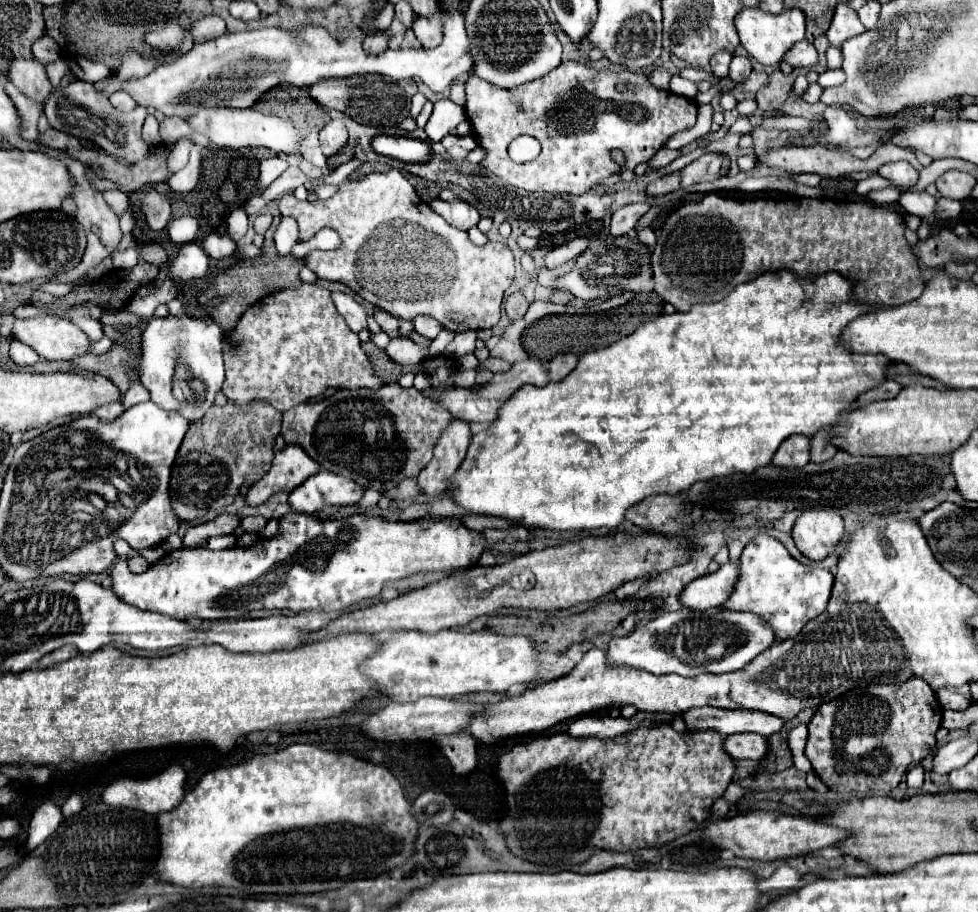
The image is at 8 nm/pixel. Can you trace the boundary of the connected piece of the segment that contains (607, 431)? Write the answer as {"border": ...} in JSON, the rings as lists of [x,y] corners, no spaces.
{"border":[[[775,270],[775,272],[765,272],[763,276],[751,280],[751,282],[747,282],[747,284],[743,284],[743,286],[737,286],[737,288],[735,288],[727,298],[723,298],[721,302],[715,302],[715,304],[695,304],[695,306],[691,306],[691,310],[687,310],[687,312],[661,314],[661,316],[657,316],[655,320],[649,320],[649,322],[641,324],[631,336],[625,336],[625,338],[617,340],[615,344],[611,344],[611,346],[607,346],[607,348],[601,348],[601,350],[593,350],[593,352],[583,354],[583,356],[579,358],[575,370],[573,370],[567,378],[563,378],[561,382],[549,382],[549,384],[543,386],[543,388],[535,388],[535,386],[529,386],[529,384],[527,384],[527,386],[521,386],[519,392],[513,394],[513,398],[505,402],[505,406],[503,406],[501,412],[499,412],[499,418],[497,418],[489,428],[481,430],[479,434],[475,434],[475,436],[471,438],[467,456],[465,456],[463,464],[459,466],[459,470],[455,472],[455,476],[453,476],[451,482],[449,482],[449,488],[453,488],[449,496],[451,496],[459,506],[463,506],[463,508],[469,510],[469,512],[475,512],[475,514],[491,514],[491,516],[505,516],[505,518],[513,520],[515,524],[519,524],[519,526],[539,526],[539,528],[545,528],[545,530],[591,530],[591,528],[603,528],[603,526],[605,526],[605,528],[609,528],[609,530],[617,530],[619,524],[625,520],[625,510],[631,508],[631,506],[635,506],[639,500],[643,500],[643,498],[647,498],[647,496],[653,496],[653,494],[677,494],[677,492],[683,492],[683,490],[691,488],[695,482],[707,480],[707,478],[721,478],[721,476],[731,476],[731,474],[751,474],[751,472],[755,472],[759,466],[765,466],[765,464],[771,462],[773,454],[777,452],[777,448],[781,446],[783,440],[787,440],[787,438],[793,436],[793,434],[813,436],[815,432],[823,430],[825,426],[831,426],[831,424],[835,426],[835,424],[837,424],[837,416],[839,416],[841,412],[845,412],[845,410],[847,410],[847,408],[849,408],[863,392],[867,392],[867,390],[871,390],[871,388],[877,388],[883,380],[887,380],[887,366],[889,366],[893,360],[889,360],[889,358],[883,356],[883,354],[853,354],[853,352],[845,350],[843,344],[841,344],[841,340],[839,340],[839,338],[841,338],[841,332],[845,330],[845,326],[847,326],[853,318],[859,318],[861,314],[867,314],[867,312],[873,312],[873,310],[877,310],[877,306],[861,304],[861,302],[857,302],[857,300],[853,298],[853,284],[847,282],[847,278],[841,276],[841,274],[827,272],[827,274],[821,274],[821,276],[817,276],[817,278],[799,278],[799,276],[793,274],[791,270]]]}

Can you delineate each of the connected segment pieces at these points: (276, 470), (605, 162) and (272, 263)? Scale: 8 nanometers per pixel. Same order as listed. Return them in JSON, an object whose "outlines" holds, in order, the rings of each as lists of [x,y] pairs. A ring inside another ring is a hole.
{"outlines":[[[[285,446],[281,452],[275,454],[271,470],[249,488],[245,502],[249,506],[259,506],[267,502],[271,494],[291,492],[319,470],[321,466],[317,466],[301,446]]],[[[563,62],[543,78],[521,84],[517,88],[505,90],[493,86],[475,74],[471,74],[465,82],[467,92],[467,120],[471,124],[473,134],[477,136],[479,146],[487,150],[481,166],[495,172],[499,178],[509,182],[515,188],[523,188],[529,192],[567,192],[567,194],[585,194],[595,188],[601,180],[619,172],[619,164],[611,158],[613,150],[621,150],[625,156],[625,168],[633,170],[637,164],[647,162],[673,134],[689,130],[697,120],[697,104],[691,98],[677,96],[673,92],[661,92],[653,88],[643,74],[633,72],[597,72],[579,62]],[[617,84],[627,84],[627,92],[617,92]],[[519,134],[529,134],[537,138],[543,146],[541,154],[533,162],[517,164],[509,158],[507,146]]],[[[265,242],[265,254],[259,260],[245,260],[245,262],[231,266],[225,272],[215,274],[213,284],[199,296],[199,302],[209,304],[211,300],[217,300],[217,306],[211,308],[211,318],[223,328],[223,332],[229,332],[233,330],[241,314],[249,306],[253,306],[263,294],[279,290],[279,288],[299,288],[301,286],[299,272],[303,266],[305,266],[303,258],[295,258],[291,254],[279,256],[279,252],[275,250],[275,244]]]]}

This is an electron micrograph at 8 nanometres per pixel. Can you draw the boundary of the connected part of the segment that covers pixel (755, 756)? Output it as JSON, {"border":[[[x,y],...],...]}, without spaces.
{"border":[[[731,734],[725,736],[723,750],[735,760],[761,760],[767,754],[767,738],[761,734]]]}

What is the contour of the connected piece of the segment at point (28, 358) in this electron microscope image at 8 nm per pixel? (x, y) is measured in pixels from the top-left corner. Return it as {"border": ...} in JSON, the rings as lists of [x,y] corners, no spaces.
{"border":[[[13,340],[11,342],[11,348],[9,348],[9,356],[15,364],[19,366],[29,366],[29,364],[35,364],[39,360],[37,352],[33,348],[29,348],[27,344],[19,342],[19,340]]]}

